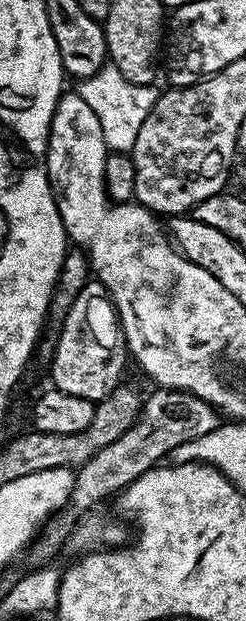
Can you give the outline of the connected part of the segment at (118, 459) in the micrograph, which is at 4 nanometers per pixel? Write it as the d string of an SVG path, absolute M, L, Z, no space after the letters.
M164 388L154 389L154 394L144 399L141 407L141 414L137 418L135 424L131 424L131 428L127 428L127 432L123 432L123 436L119 436L119 440L115 440L115 444L107 444L107 448L102 448L100 452L95 452L95 456L91 456L91 460L87 460L87 464L76 467L75 477L73 480L73 491L66 502L63 509L57 511L48 522L41 528L41 533L37 535L31 549L28 551L29 566L33 568L41 568L49 562L57 554L57 549L64 542L68 543L75 533L77 521L96 504L100 498L109 498L120 495L132 482L139 480L139 476L143 476L147 471L152 470L154 466L164 463L165 458L172 455L181 446L185 446L188 441L194 441L199 436L207 436L207 432L215 432L215 428L219 424L219 411L217 407L212 406L210 402L204 402L199 396L194 394L185 394L181 390L167 390Z

